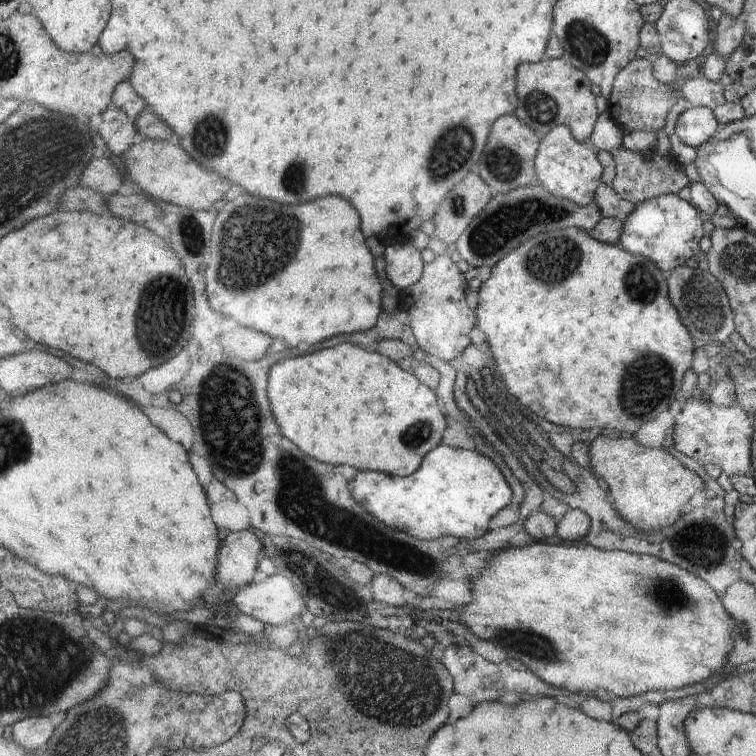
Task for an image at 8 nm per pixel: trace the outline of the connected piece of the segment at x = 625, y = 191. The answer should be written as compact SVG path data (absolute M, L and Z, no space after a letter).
M623 145L612 150L610 155L615 166L615 176L608 185L621 200L630 202L632 205L663 194L679 194L680 190L690 183L683 172L683 166L673 157L659 156L655 152L649 158L645 158L641 151L634 152L625 149Z

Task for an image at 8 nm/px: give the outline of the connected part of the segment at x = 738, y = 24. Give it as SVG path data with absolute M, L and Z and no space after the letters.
M722 14L715 28L715 34L711 38L713 42L713 53L718 56L727 58L729 54L741 44L745 25L743 17L731 18L726 14Z

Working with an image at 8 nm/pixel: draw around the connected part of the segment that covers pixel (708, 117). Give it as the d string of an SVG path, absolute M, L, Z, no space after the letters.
M692 107L684 110L674 123L675 136L682 144L691 148L707 142L718 129L717 121L710 108Z

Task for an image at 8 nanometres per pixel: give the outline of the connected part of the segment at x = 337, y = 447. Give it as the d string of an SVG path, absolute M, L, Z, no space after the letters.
M351 343L297 356L271 368L269 398L283 434L305 454L321 462L333 466L351 464L360 471L375 470L399 477L417 473L427 453L442 444L448 427L447 413L437 396L437 392L425 386L417 376L405 372L397 361L377 352L369 354Z

